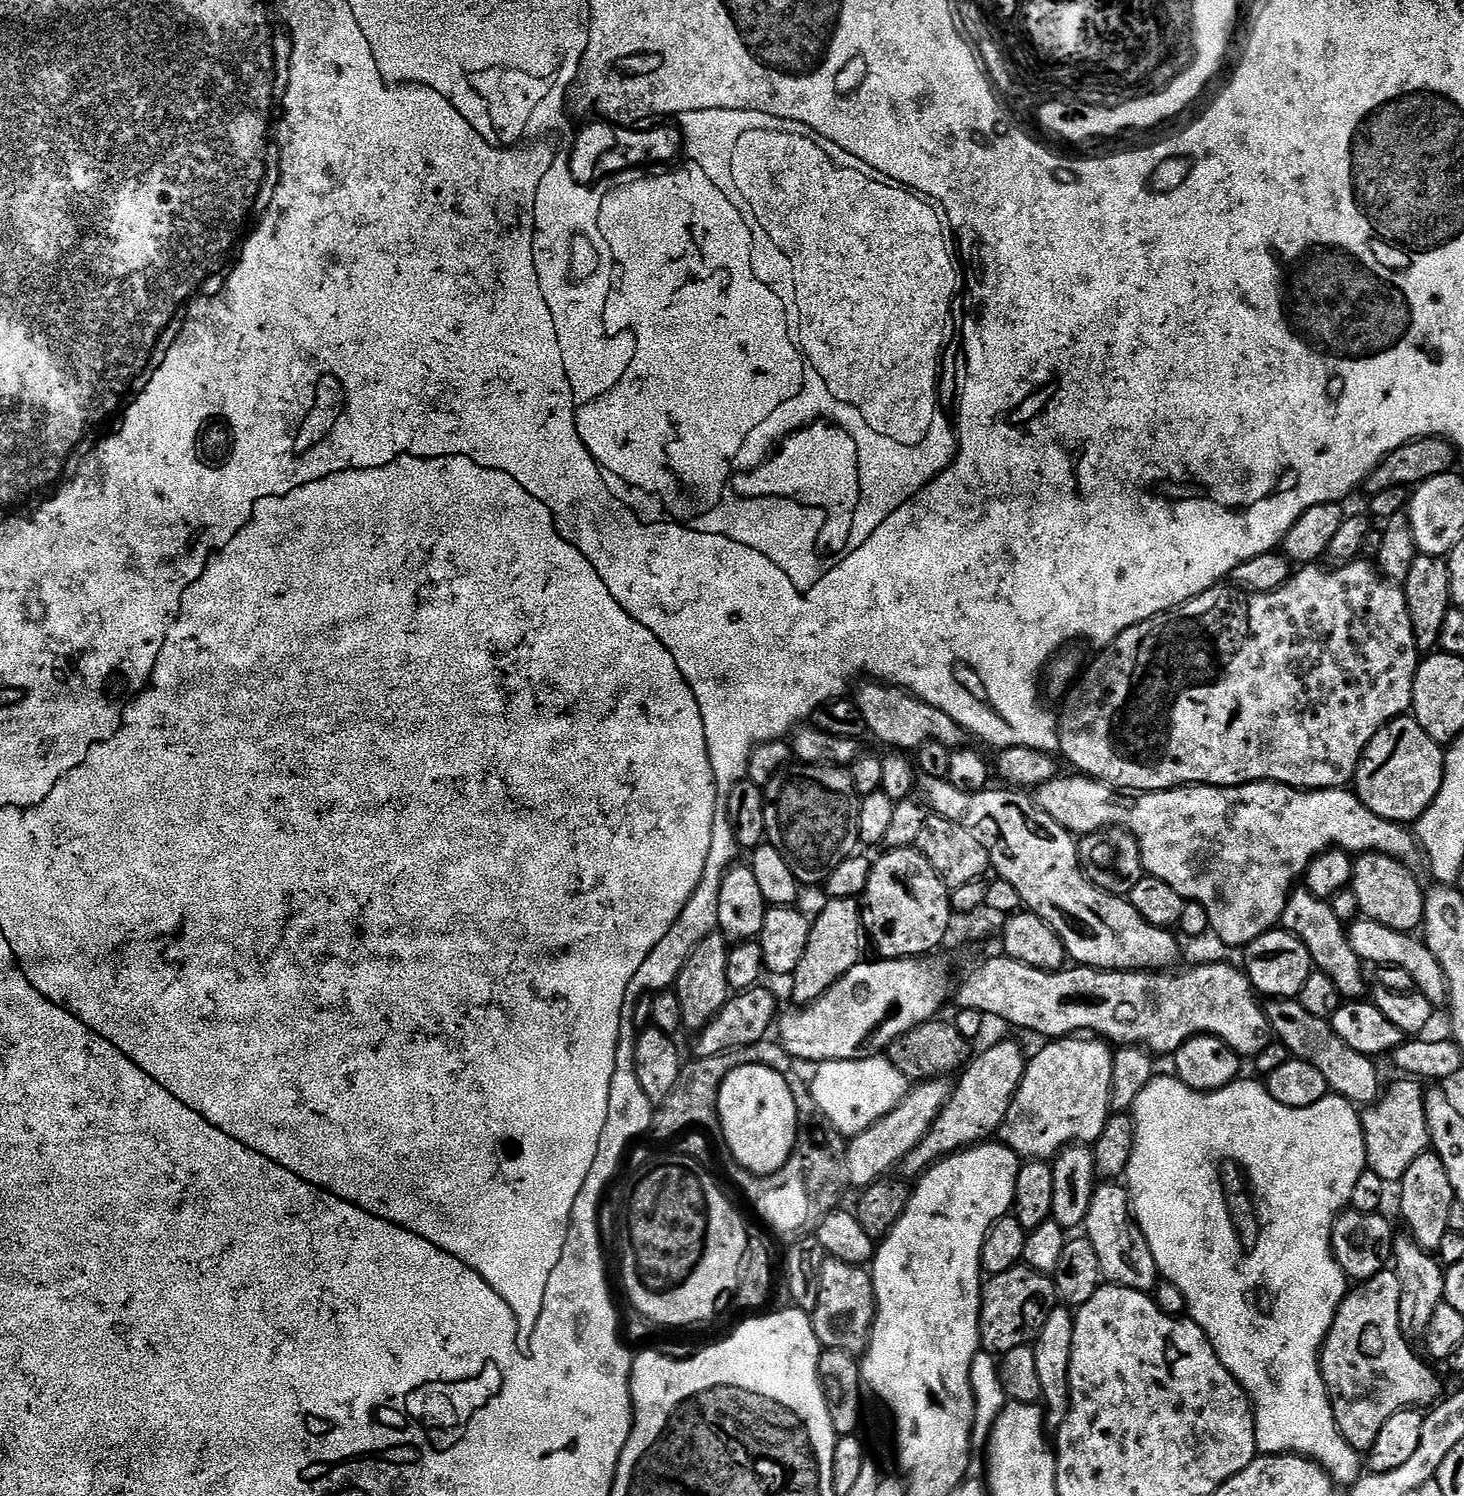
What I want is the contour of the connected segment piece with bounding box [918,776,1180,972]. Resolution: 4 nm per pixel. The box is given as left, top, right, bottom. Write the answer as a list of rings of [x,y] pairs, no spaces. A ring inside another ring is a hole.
[[[923,777],[918,784],[919,791],[928,802],[929,809],[935,815],[942,818],[950,818],[950,822],[958,822],[958,826],[966,826],[966,830],[970,830],[970,834],[974,834],[974,838],[978,838],[978,842],[982,842],[982,846],[986,846],[988,851],[989,865],[994,869],[995,875],[999,879],[1010,882],[1010,886],[1014,886],[1014,890],[1018,890],[1018,898],[1021,905],[1027,911],[1038,914],[1038,918],[1042,918],[1049,926],[1058,934],[1058,938],[1064,944],[1065,953],[1069,957],[1072,956],[1077,965],[1086,968],[1098,968],[1101,970],[1115,970],[1117,972],[1126,972],[1129,970],[1168,970],[1173,967],[1172,964],[1180,956],[1180,944],[1172,937],[1173,933],[1166,928],[1159,928],[1150,922],[1146,922],[1146,918],[1142,918],[1142,914],[1138,914],[1138,910],[1134,910],[1131,899],[1116,896],[1112,892],[1103,892],[1096,884],[1088,879],[1085,869],[1082,867],[1080,853],[1078,851],[1077,841],[1074,839],[1073,833],[1067,832],[1058,822],[1054,822],[1054,818],[1050,818],[1050,814],[1046,814],[1036,804],[1035,799],[1031,795],[1025,794],[1020,790],[1005,790],[1003,787],[989,787],[983,792],[967,792],[966,790],[958,790],[958,786],[954,786],[949,780],[942,778]]]

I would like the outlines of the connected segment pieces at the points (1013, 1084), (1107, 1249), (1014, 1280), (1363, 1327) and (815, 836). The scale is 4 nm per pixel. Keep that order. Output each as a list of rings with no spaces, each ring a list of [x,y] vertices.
[[[1000,1040],[990,1045],[985,1052],[979,1052],[971,1057],[970,1063],[959,1073],[960,1081],[955,1081],[952,1095],[944,1103],[944,1109],[928,1133],[904,1157],[902,1168],[906,1171],[923,1173],[937,1160],[971,1148],[974,1144],[991,1141],[999,1133],[1006,1118],[1006,1110],[1010,1110],[1010,1102],[1024,1077],[1026,1055],[1012,1040]]]
[[[1097,1183],[1082,1228],[1083,1231],[1088,1231],[1085,1232],[1086,1238],[1094,1246],[1094,1254],[1098,1254],[1100,1270],[1105,1281],[1139,1292],[1151,1293],[1155,1289],[1158,1273],[1154,1254],[1150,1254],[1150,1246],[1142,1230],[1136,1225],[1128,1190],[1123,1183]]]
[[[1017,1266],[1006,1270],[1006,1274],[991,1277],[983,1285],[980,1298],[981,1349],[989,1354],[1003,1354],[1014,1347],[1031,1345],[1057,1304],[1051,1275]]]
[[[1385,1270],[1374,1278],[1357,1283],[1345,1296],[1336,1317],[1328,1331],[1329,1338],[1334,1344],[1334,1356],[1350,1356],[1350,1378],[1348,1386],[1338,1386],[1334,1380],[1328,1387],[1328,1397],[1334,1410],[1334,1418],[1338,1430],[1350,1442],[1355,1452],[1364,1454],[1374,1446],[1374,1438],[1378,1438],[1378,1430],[1394,1414],[1405,1410],[1424,1410],[1435,1405],[1441,1399],[1440,1380],[1412,1353],[1409,1337],[1402,1334],[1400,1329],[1400,1287],[1395,1271]]]
[[[793,762],[774,774],[768,784],[763,785],[766,806],[766,840],[786,858],[786,866],[794,870],[801,885],[823,885],[828,876],[846,862],[846,858],[857,851],[860,844],[858,834],[858,810],[862,799],[852,781],[851,771],[839,764],[801,764]]]

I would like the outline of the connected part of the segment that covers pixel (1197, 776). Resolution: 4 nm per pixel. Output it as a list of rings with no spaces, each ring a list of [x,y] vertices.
[[[1357,558],[1349,564],[1320,567],[1319,563],[1297,567],[1292,577],[1272,592],[1217,586],[1118,634],[1118,638],[1095,653],[1096,661],[1088,669],[1083,669],[1082,675],[1063,697],[1065,700],[1060,712],[1058,708],[1059,755],[1064,755],[1076,767],[1073,769],[1077,773],[1091,776],[1117,790],[1129,788],[1132,794],[1167,792],[1169,788],[1181,786],[1241,788],[1243,784],[1256,784],[1260,780],[1309,790],[1351,785],[1374,734],[1411,709],[1416,667],[1420,665],[1422,656],[1416,651],[1414,630],[1410,626],[1404,590],[1399,583],[1385,580],[1375,563],[1364,558]]]

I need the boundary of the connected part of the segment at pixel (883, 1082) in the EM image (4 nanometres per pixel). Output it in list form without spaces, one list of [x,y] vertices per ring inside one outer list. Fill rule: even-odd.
[[[883,1055],[865,1056],[862,1060],[825,1060],[815,1069],[810,1095],[818,1102],[818,1110],[845,1138],[857,1136],[862,1130],[874,1126],[890,1110],[894,1110],[907,1094],[910,1082]]]

